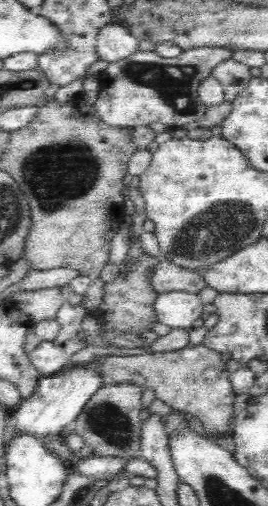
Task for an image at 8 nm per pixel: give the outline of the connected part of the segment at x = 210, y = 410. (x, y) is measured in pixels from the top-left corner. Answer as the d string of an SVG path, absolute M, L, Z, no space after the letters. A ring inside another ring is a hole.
M203 343L170 353L144 353L141 355L102 355L88 361L71 362L67 368L92 368L100 374L102 385L129 381L155 391L155 397L174 410L190 413L204 429L220 436L231 435L235 418L232 405L235 393L230 383L231 373L226 370L220 354L208 349Z

